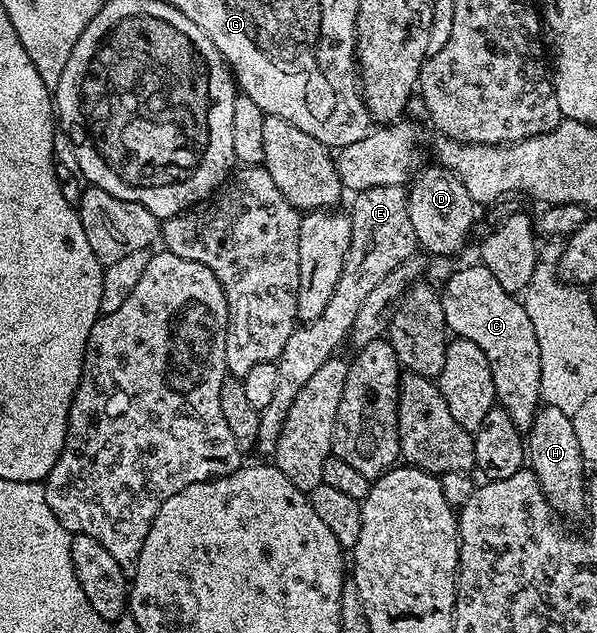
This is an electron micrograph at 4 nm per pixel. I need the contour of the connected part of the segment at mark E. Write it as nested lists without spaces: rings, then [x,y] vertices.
[[[377,186],[353,195],[354,207],[348,210],[352,240],[348,256],[344,256],[344,268],[340,268],[340,280],[336,280],[336,292],[332,292],[322,314],[311,322],[295,326],[292,336],[288,336],[288,344],[284,344],[284,352],[280,352],[276,393],[272,395],[268,408],[260,411],[257,453],[273,455],[288,408],[292,408],[292,400],[296,400],[296,392],[308,384],[308,379],[318,371],[320,364],[339,353],[338,345],[347,341],[352,324],[356,324],[356,312],[360,312],[360,304],[368,292],[372,292],[372,288],[376,288],[376,284],[380,284],[396,264],[415,254],[414,229],[408,216],[406,195],[407,191],[400,186]]]

